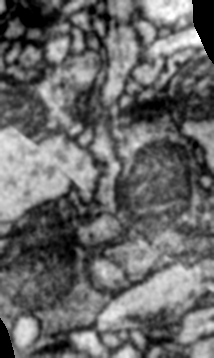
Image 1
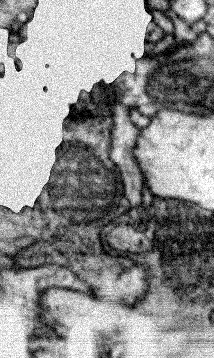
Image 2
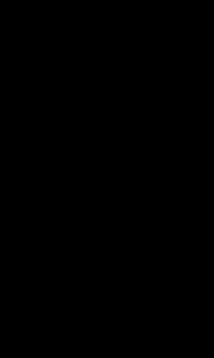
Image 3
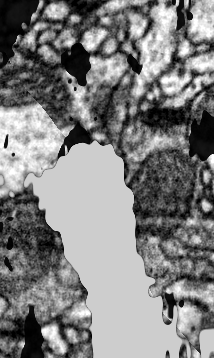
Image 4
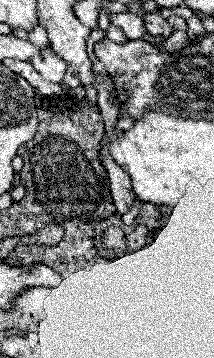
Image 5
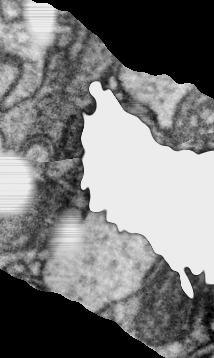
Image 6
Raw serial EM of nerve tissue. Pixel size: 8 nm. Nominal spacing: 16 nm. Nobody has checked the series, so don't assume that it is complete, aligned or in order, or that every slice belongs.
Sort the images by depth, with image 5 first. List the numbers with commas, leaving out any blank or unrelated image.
5, 4, 1, 2, 6

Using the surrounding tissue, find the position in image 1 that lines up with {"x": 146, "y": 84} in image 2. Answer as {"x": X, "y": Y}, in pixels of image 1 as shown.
{"x": 44, "y": 108}

